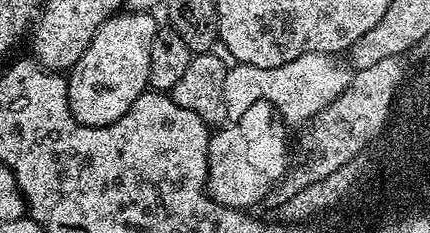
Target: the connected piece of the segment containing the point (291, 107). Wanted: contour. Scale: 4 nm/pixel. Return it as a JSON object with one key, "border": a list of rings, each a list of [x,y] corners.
{"border":[[[326,53],[302,55],[282,67],[262,68],[237,62],[229,68],[223,84],[223,101],[228,117],[237,119],[246,115],[253,104],[268,102],[273,105],[282,122],[289,126],[303,126],[346,91],[350,69],[345,62],[344,65],[340,59]]]}

